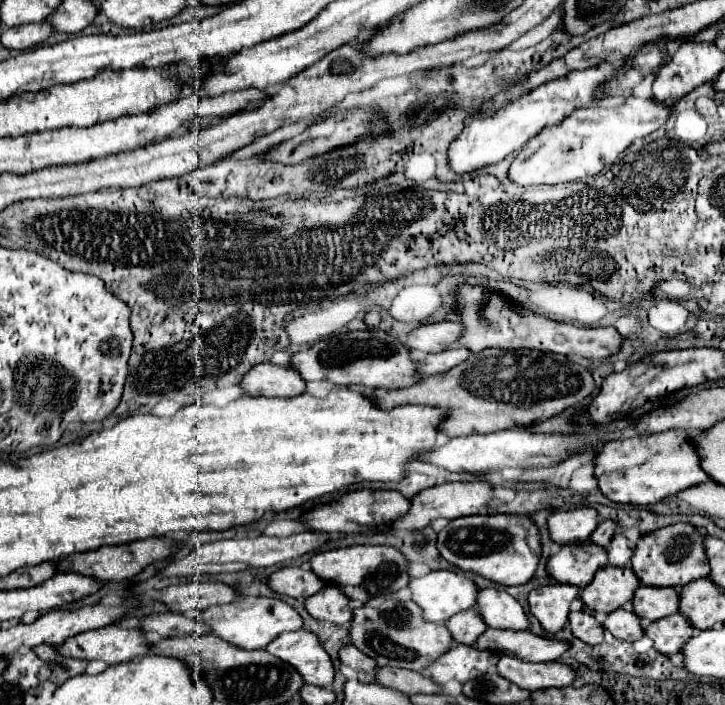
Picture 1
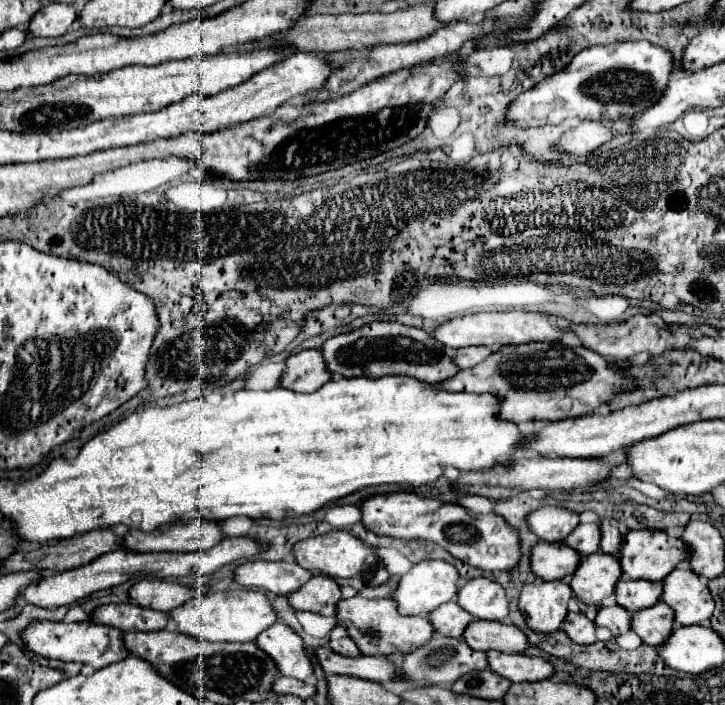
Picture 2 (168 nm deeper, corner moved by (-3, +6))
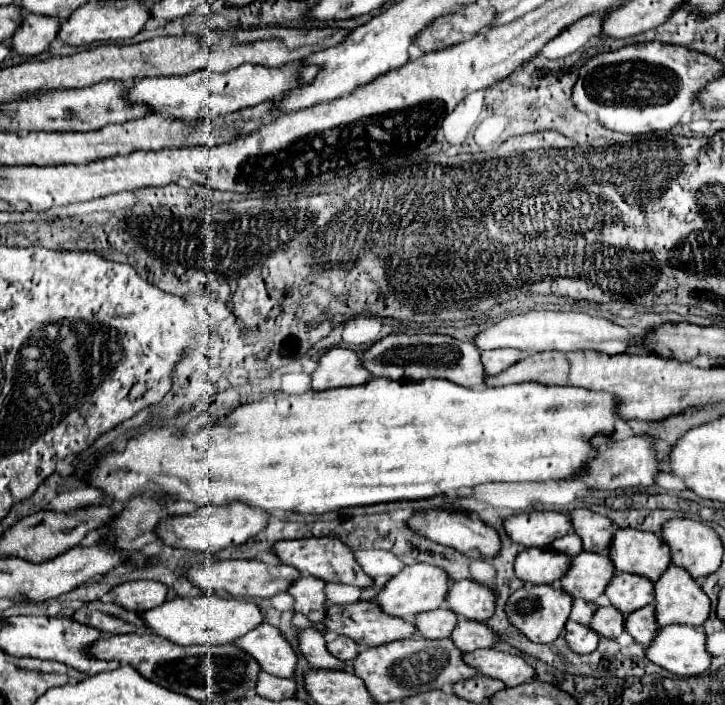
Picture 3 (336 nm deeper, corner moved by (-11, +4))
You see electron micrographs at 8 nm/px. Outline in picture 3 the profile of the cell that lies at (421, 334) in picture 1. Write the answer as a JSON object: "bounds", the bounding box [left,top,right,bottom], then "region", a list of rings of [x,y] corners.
{"bounds":[473,311,637,355],"region":[[[527,311],[527,313],[505,315],[501,321],[477,333],[473,341],[475,341],[475,347],[479,349],[513,347],[523,353],[595,349],[595,351],[605,351],[609,355],[617,355],[617,353],[625,353],[629,345],[633,345],[635,337],[637,335],[629,333],[625,327],[619,327],[603,317],[591,317],[579,311]]]}

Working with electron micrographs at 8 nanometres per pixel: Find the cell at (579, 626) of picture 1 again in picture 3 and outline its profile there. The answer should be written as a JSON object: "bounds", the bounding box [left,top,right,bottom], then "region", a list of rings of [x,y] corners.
{"bounds":[563,621,599,653],"region":[[[567,621],[565,625],[565,635],[563,635],[569,643],[569,647],[575,651],[575,653],[591,653],[595,651],[597,643],[599,643],[599,635],[587,627],[587,625],[581,625],[581,623],[575,623],[575,621]]]}

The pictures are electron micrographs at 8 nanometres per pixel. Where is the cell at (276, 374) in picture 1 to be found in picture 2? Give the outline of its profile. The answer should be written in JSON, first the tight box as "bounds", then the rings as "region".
{"bounds":[281,349,331,393],"region":[[[319,349],[299,351],[287,359],[287,371],[281,377],[281,385],[297,393],[313,393],[331,379],[323,353]]]}

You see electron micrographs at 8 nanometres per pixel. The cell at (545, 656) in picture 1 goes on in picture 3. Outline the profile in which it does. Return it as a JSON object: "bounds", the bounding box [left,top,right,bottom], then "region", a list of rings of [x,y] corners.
{"bounds":[451,621,501,651],"region":[[[459,621],[455,631],[451,633],[453,643],[461,651],[475,651],[475,649],[485,649],[485,647],[495,647],[501,639],[495,639],[495,631],[487,627],[485,623],[479,621]]]}

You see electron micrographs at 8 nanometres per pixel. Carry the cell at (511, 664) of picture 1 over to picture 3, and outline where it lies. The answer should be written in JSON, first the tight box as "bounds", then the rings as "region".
{"bounds":[463,649,535,687],"region":[[[477,649],[471,653],[465,653],[463,659],[477,667],[479,673],[501,679],[507,687],[517,687],[521,683],[527,683],[535,679],[535,669],[519,655],[503,653],[497,649]]]}

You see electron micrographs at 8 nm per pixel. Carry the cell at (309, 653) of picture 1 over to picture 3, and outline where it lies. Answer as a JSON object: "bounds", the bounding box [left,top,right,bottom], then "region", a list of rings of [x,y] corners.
{"bounds":[235,623,297,677],"region":[[[261,623],[257,629],[249,631],[235,641],[243,651],[259,661],[265,673],[277,677],[293,677],[297,667],[297,653],[281,631],[269,623]]]}

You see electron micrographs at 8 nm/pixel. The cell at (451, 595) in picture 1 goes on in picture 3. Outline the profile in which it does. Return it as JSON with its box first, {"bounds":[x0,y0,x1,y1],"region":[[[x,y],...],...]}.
{"bounds":[375,563,453,619],"region":[[[415,563],[415,565],[405,567],[399,575],[395,575],[383,587],[383,591],[375,597],[375,601],[389,615],[395,615],[395,617],[401,617],[401,619],[413,619],[419,613],[443,607],[445,601],[447,601],[447,591],[449,591],[451,583],[453,583],[453,579],[445,569],[441,569],[437,565]]]}

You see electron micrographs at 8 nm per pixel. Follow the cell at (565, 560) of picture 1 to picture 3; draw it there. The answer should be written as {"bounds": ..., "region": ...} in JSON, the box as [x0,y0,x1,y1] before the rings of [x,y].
{"bounds":[515,549,571,585],"region":[[[525,549],[515,559],[517,577],[533,585],[553,585],[567,573],[567,567],[571,567],[571,557],[551,549]]]}

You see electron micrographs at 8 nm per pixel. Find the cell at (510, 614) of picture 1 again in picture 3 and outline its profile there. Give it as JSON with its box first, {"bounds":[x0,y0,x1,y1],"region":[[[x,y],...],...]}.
{"bounds":[447,579,497,617],"region":[[[471,579],[455,581],[447,595],[449,607],[463,617],[489,617],[495,613],[497,591]]]}

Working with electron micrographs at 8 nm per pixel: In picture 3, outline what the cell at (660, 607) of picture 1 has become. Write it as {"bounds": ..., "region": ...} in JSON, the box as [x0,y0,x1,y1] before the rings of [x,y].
{"bounds":[605,573,655,615],"region":[[[617,573],[607,585],[605,595],[611,599],[613,607],[619,609],[623,615],[629,615],[639,607],[651,605],[655,599],[653,583],[645,577],[631,573]]]}

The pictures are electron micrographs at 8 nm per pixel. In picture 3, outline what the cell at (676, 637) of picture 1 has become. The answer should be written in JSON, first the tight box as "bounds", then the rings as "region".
{"bounds":[625,605,659,647],"region":[[[653,605],[641,607],[641,609],[633,611],[629,615],[629,619],[625,619],[625,631],[629,631],[631,637],[645,647],[651,645],[651,639],[655,639],[655,631],[659,631],[653,609],[655,609]]]}

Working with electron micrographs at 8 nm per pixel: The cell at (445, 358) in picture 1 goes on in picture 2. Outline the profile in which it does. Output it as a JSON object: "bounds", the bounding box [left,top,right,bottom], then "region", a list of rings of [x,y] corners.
{"bounds":[455,347,493,369],"region":[[[463,347],[455,355],[455,363],[459,363],[459,369],[469,369],[485,361],[491,353],[493,353],[491,347]]]}

